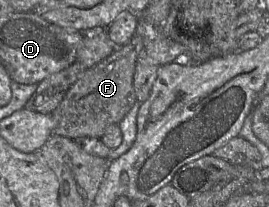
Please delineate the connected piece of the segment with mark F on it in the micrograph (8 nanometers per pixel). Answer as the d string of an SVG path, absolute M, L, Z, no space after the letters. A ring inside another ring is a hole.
M139 18L136 34L128 44L116 47L106 59L86 69L52 113L55 122L53 135L73 140L81 137L102 138L109 125L120 123L137 101L133 88L136 64L143 55L146 40L151 39L155 32L153 25Z

